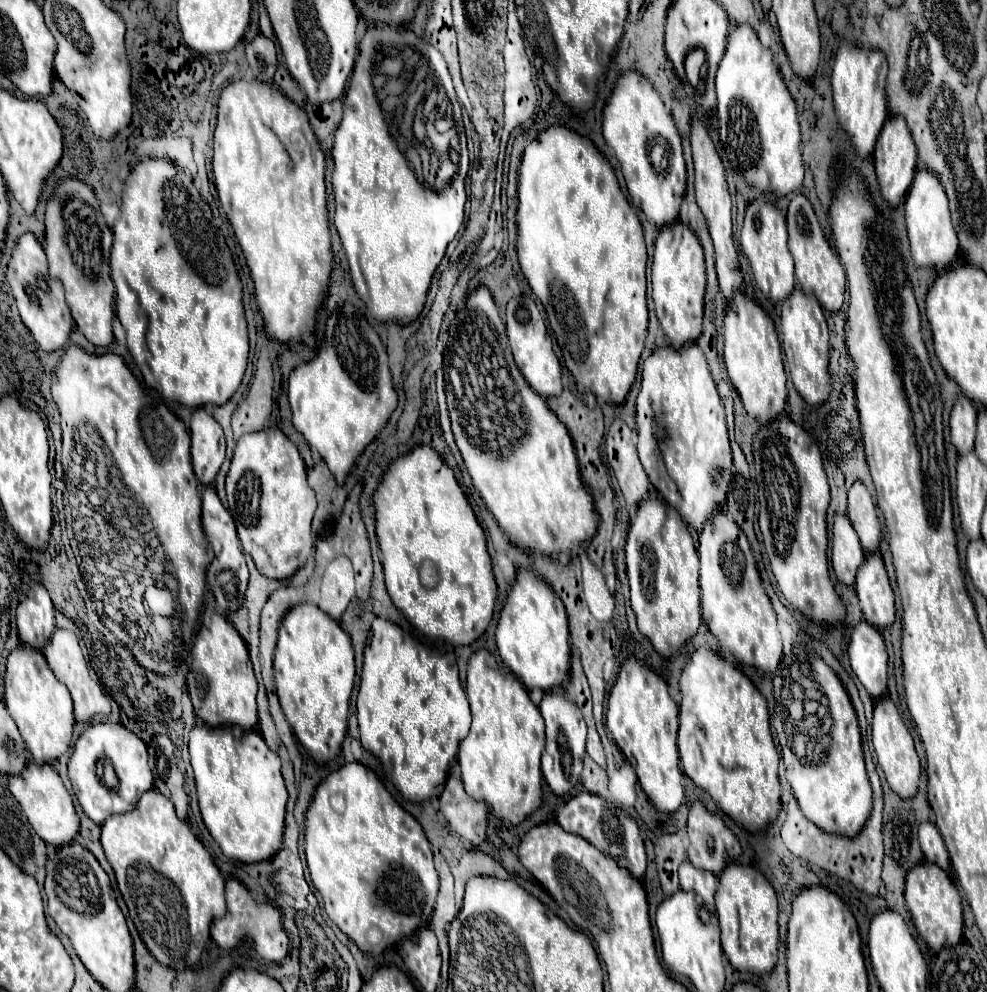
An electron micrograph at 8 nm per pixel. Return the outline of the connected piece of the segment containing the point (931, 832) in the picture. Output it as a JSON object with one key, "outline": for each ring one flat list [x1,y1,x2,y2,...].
{"outline":[[923,822,919,826,919,844,921,844,921,850,925,854,925,860,941,866,943,870,949,868,947,846,943,842,941,832,937,830,937,826,933,822]]}

